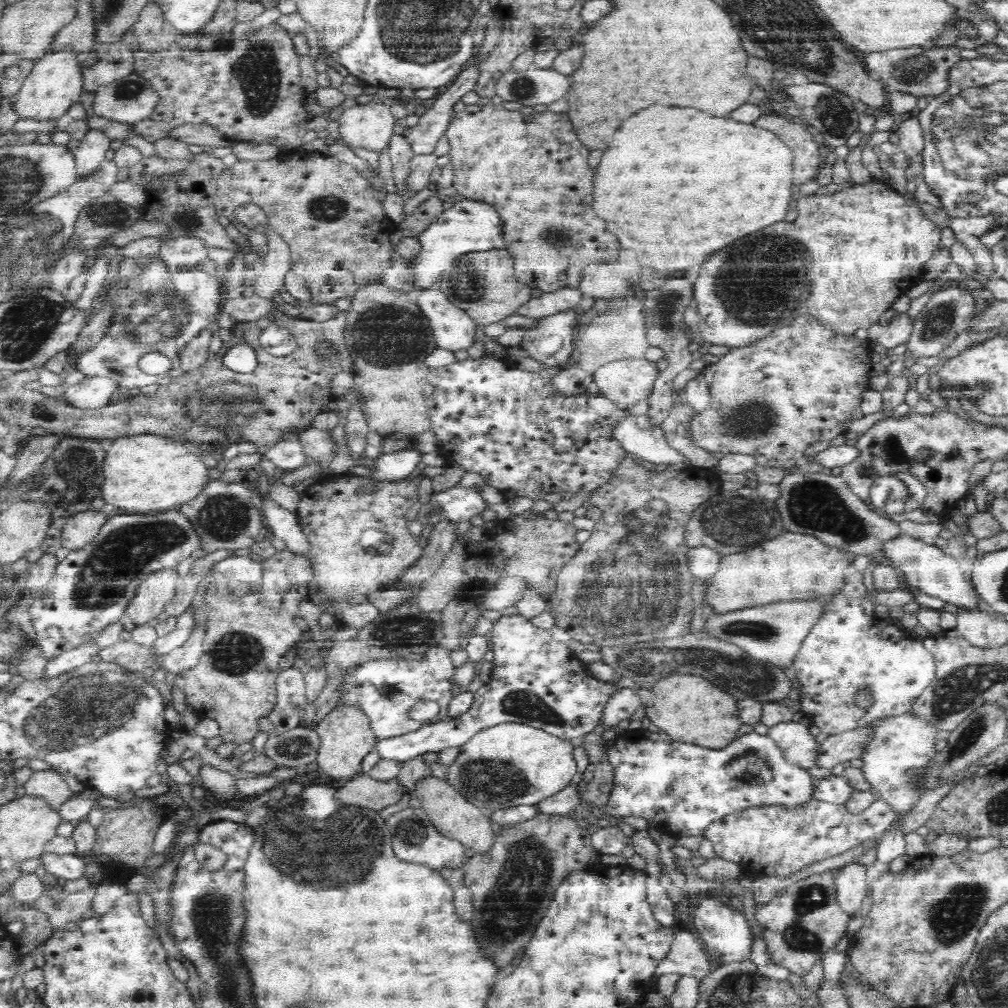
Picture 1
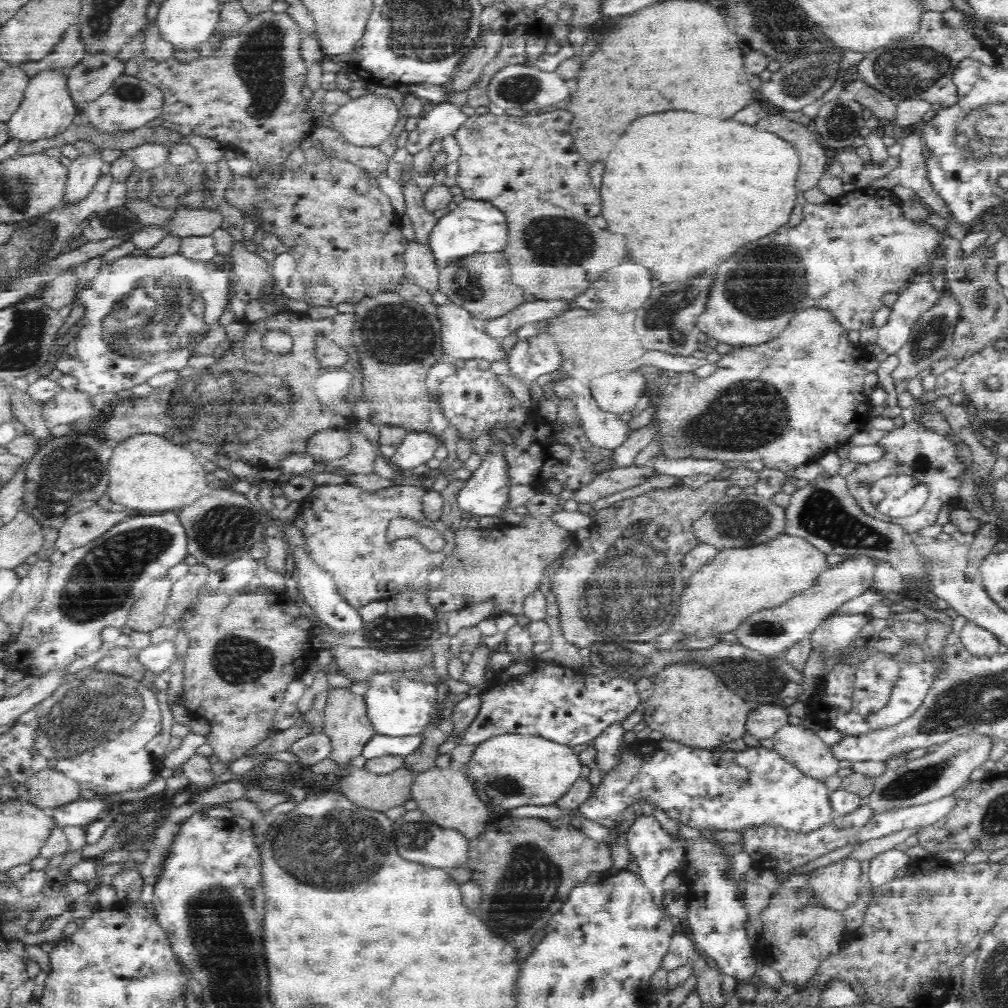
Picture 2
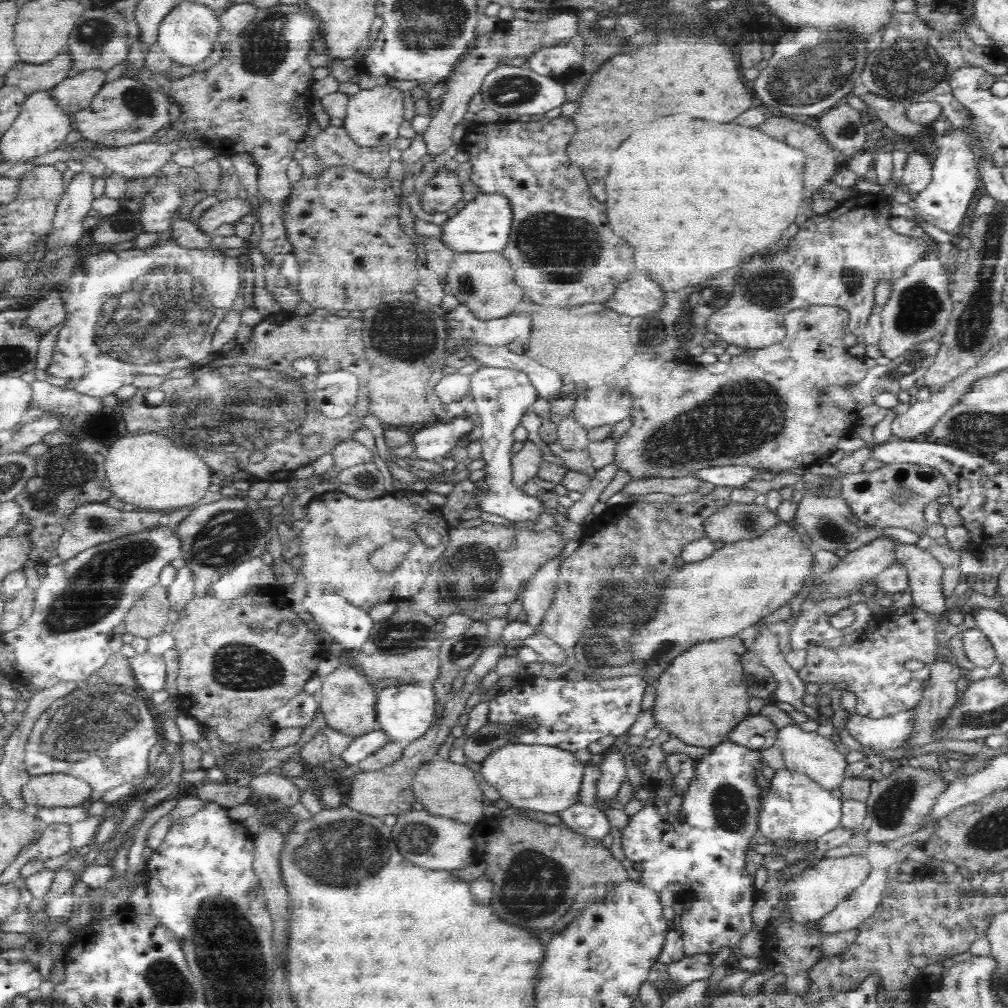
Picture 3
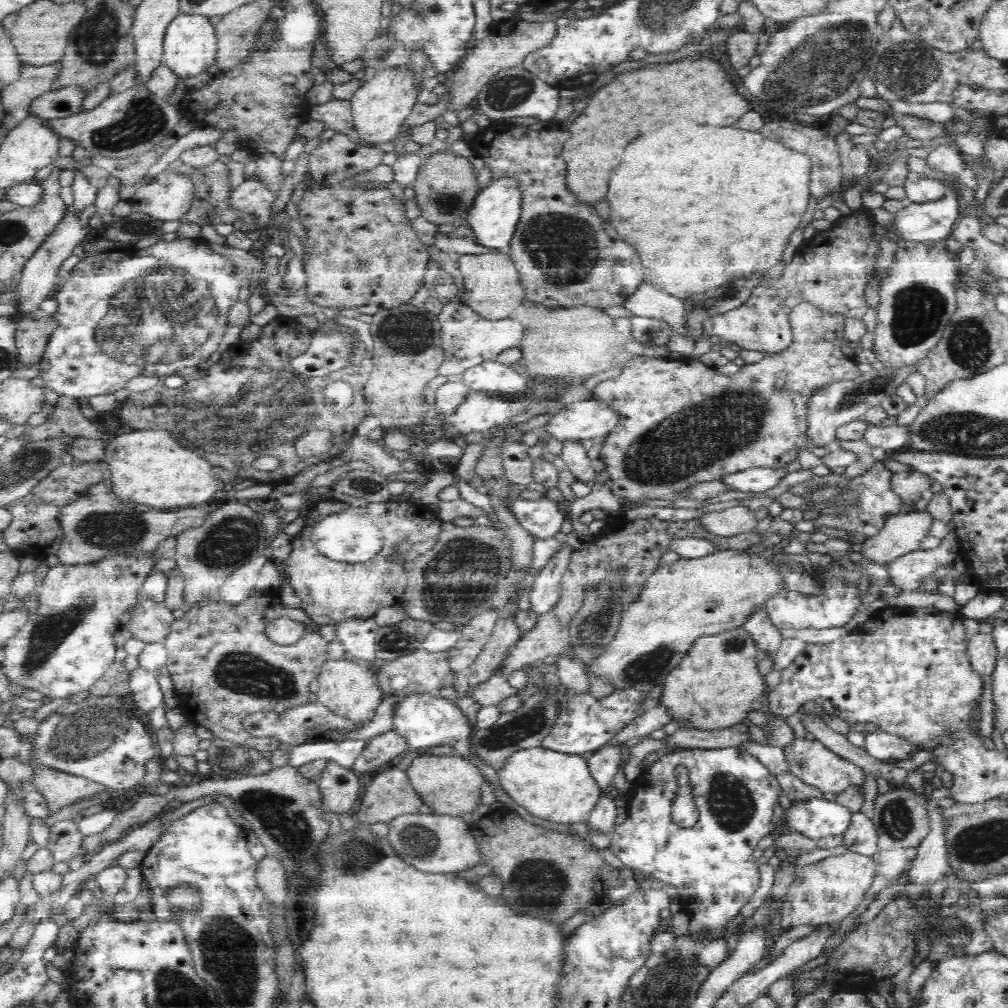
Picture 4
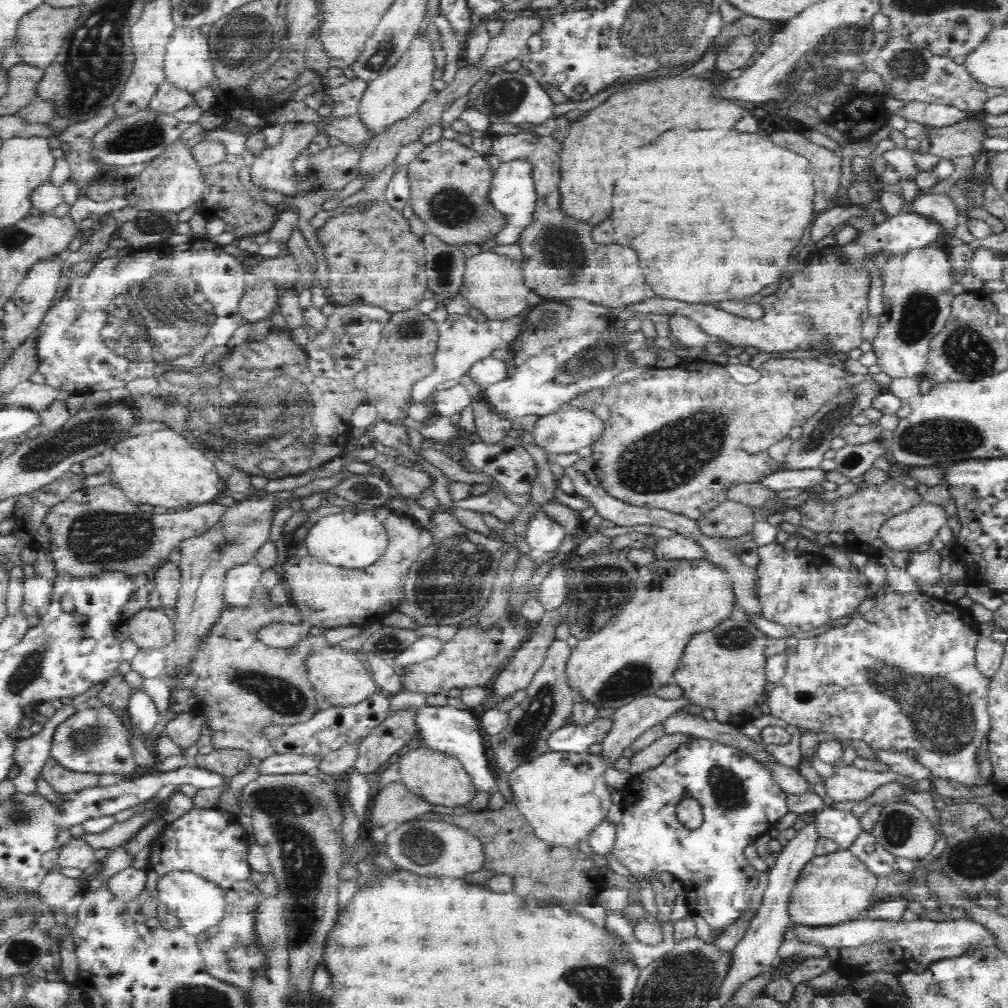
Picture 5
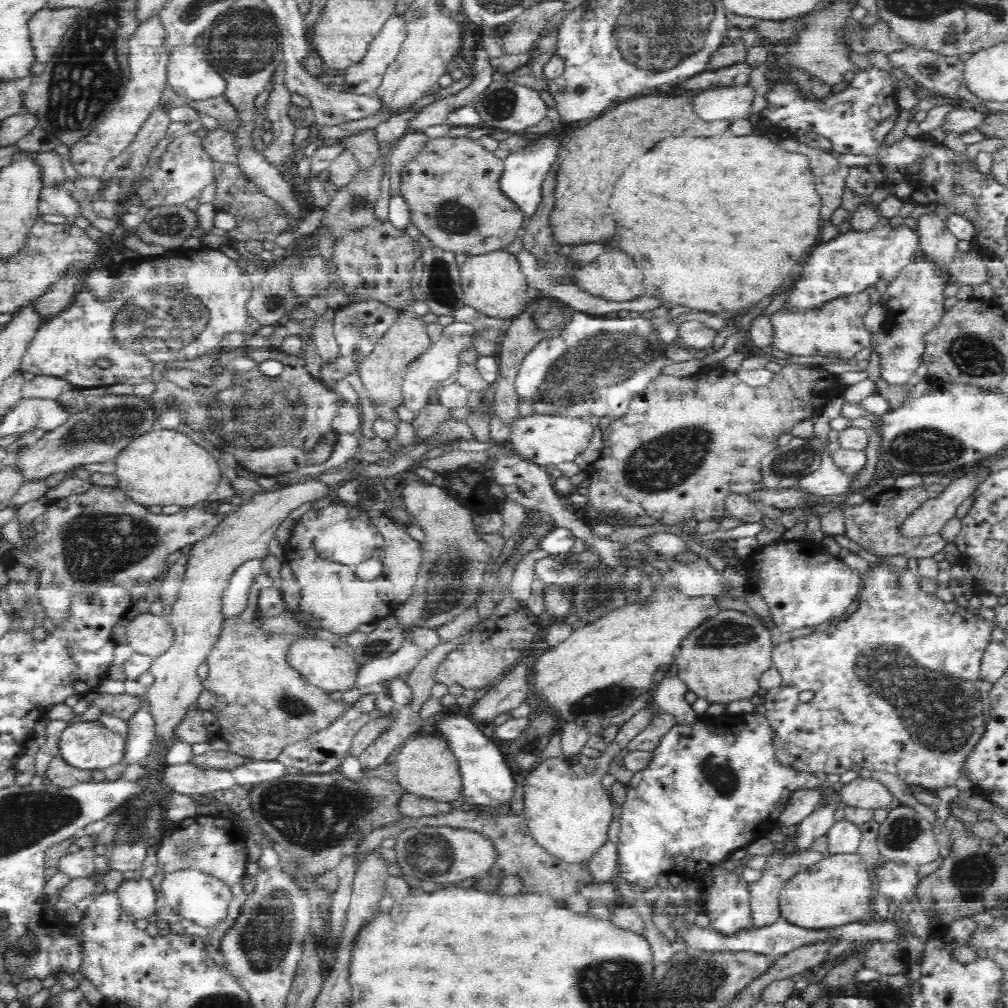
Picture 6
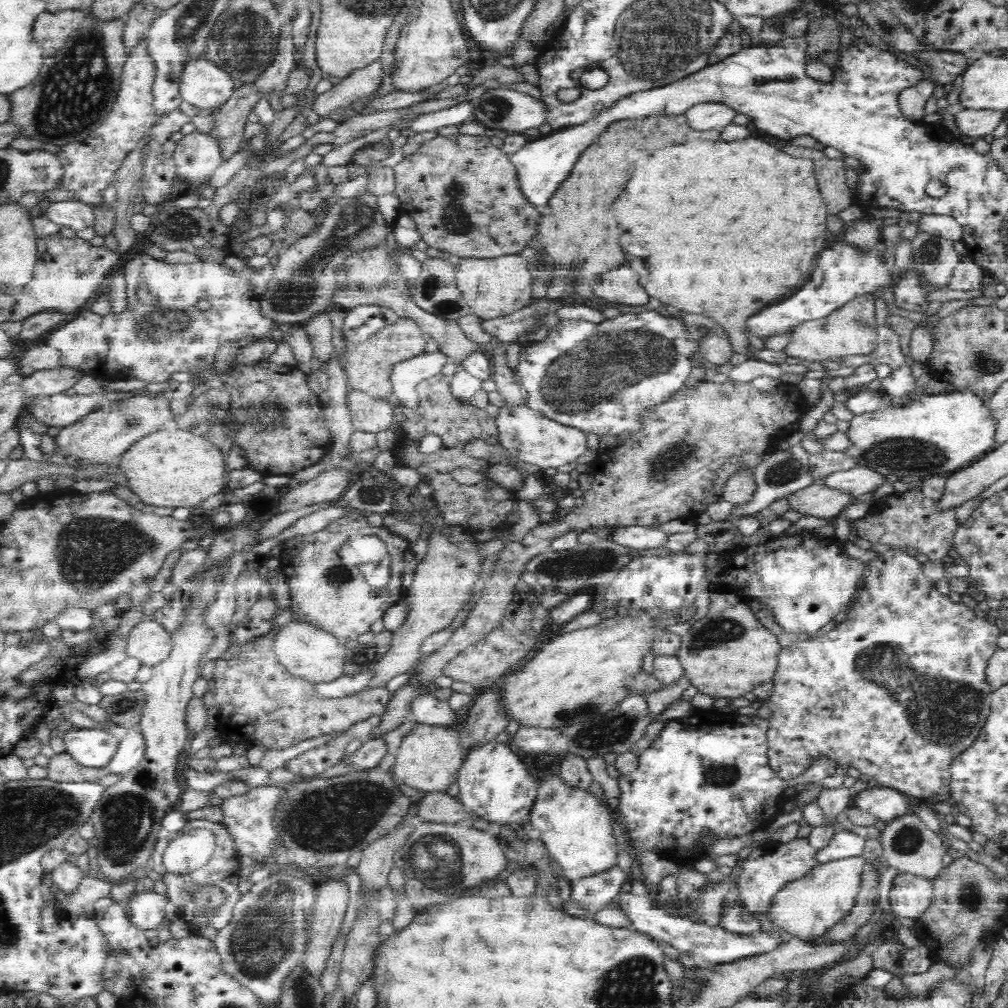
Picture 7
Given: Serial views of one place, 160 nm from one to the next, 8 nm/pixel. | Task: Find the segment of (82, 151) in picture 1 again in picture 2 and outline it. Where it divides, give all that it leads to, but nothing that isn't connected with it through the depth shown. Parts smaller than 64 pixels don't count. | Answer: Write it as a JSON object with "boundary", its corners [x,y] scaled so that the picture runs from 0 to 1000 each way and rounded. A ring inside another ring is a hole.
{"boundary":[[[100,151],[77,153],[71,158],[66,173],[64,196],[62,200],[71,201],[84,196],[100,173],[101,163],[103,163],[103,157]]]}

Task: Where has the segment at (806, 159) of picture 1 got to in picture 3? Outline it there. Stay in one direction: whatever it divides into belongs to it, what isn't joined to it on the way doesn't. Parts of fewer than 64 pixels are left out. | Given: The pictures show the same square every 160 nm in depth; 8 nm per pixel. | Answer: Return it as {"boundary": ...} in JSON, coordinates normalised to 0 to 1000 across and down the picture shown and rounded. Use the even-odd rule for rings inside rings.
{"boundary":[[[763,113],[762,115],[764,117],[753,123],[752,128],[774,141],[793,147],[799,153],[798,181],[796,181],[796,185],[800,187],[800,191],[805,191],[824,180],[834,166],[832,161],[835,155],[832,150],[826,148],[820,142],[807,121],[793,122],[779,114],[768,115]]]}

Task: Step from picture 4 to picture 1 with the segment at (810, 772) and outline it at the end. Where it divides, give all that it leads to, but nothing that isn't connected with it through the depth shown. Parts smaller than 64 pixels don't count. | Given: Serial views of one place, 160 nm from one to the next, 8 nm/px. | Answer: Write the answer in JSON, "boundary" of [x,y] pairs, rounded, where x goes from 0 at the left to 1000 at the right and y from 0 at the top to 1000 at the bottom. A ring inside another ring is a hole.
{"boundary":[[[793,711],[763,720],[762,728],[777,745],[777,752],[782,758],[799,763],[808,760],[813,738]]]}

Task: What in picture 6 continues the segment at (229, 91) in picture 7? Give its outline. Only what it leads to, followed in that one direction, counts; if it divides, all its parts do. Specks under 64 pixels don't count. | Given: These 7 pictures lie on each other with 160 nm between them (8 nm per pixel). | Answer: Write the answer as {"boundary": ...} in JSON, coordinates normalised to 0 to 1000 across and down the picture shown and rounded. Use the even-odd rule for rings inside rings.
{"boundary":[[[192,42],[175,44],[169,49],[165,73],[176,93],[192,99],[218,95],[224,85],[209,67],[203,49]]]}

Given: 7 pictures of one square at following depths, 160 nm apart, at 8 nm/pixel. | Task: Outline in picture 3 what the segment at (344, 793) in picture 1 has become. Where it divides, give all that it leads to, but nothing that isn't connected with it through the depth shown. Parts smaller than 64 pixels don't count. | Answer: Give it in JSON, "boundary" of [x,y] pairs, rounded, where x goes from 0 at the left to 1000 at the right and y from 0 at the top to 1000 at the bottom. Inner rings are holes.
{"boundary":[[[492,636],[484,641],[479,641],[476,653],[467,662],[467,666],[463,671],[463,677],[458,685],[452,686],[448,689],[448,694],[444,696],[442,704],[440,704],[440,712],[437,718],[428,720],[418,732],[413,735],[404,736],[401,739],[401,747],[399,752],[389,760],[380,762],[376,765],[361,765],[355,766],[349,770],[347,778],[345,778],[345,800],[351,802],[359,807],[364,807],[369,810],[380,812],[383,809],[397,809],[408,804],[412,792],[409,786],[409,775],[413,765],[422,758],[429,756],[430,750],[436,744],[436,741],[442,735],[445,730],[445,723],[450,720],[455,714],[456,710],[460,710],[460,704],[463,694],[467,688],[472,685],[473,676],[476,676],[485,667],[490,665],[494,653],[502,650],[509,642],[504,639]]]}

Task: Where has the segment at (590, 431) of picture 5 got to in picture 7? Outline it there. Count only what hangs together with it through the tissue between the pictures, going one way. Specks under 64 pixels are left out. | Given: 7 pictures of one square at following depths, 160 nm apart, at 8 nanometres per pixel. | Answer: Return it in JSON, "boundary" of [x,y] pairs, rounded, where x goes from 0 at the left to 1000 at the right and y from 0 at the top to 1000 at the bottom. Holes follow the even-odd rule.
{"boundary":[[[523,401],[498,404],[491,418],[495,427],[495,438],[504,446],[505,450],[511,451],[520,458],[530,460],[530,462],[536,462],[538,465],[553,464],[566,459],[583,448],[583,438],[581,438],[583,429],[548,417]]]}

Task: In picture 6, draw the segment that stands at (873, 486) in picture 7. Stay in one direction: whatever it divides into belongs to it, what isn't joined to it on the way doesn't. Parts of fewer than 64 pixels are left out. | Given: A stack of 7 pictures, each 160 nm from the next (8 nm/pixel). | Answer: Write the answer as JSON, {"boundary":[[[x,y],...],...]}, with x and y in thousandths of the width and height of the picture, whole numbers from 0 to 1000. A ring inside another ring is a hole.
{"boundary":[[[818,448],[817,456],[810,464],[810,467],[802,472],[792,474],[786,484],[804,492],[833,491],[840,486],[844,474],[846,473],[835,469],[826,454],[821,448]]]}

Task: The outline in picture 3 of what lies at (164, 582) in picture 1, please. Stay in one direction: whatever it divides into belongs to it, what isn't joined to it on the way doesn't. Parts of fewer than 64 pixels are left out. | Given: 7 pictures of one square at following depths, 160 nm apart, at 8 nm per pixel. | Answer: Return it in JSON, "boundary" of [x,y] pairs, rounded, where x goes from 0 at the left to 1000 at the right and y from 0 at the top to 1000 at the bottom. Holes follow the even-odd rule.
{"boundary":[[[156,578],[141,589],[137,597],[126,607],[125,627],[147,633],[165,625],[170,601],[167,595],[167,581]]]}

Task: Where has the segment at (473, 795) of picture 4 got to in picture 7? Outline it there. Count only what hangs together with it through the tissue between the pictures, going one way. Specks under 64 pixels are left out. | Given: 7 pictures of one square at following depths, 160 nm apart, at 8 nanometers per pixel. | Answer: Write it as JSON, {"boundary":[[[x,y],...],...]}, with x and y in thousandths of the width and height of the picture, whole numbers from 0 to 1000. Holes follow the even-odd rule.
{"boundary":[[[415,719],[400,733],[390,759],[392,771],[409,784],[420,787],[442,787],[453,776],[460,746],[455,737],[457,727],[447,722]]]}

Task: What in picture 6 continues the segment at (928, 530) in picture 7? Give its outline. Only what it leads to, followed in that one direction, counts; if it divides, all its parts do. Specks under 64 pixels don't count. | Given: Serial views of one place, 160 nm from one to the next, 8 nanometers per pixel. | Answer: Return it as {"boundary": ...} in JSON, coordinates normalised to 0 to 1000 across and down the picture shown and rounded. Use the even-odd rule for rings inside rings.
{"boundary":[[[917,482],[901,484],[901,486],[886,483],[877,486],[869,492],[859,494],[855,500],[837,502],[837,530],[847,540],[851,540],[859,548],[871,552],[875,557],[887,554],[887,552],[897,552],[901,556],[905,556],[905,554],[925,553],[928,548],[934,547],[938,542],[938,537],[935,536],[932,530],[922,533],[899,535],[899,533],[895,533],[889,527],[896,514],[899,514],[905,506],[909,506],[919,495],[920,491]]]}

